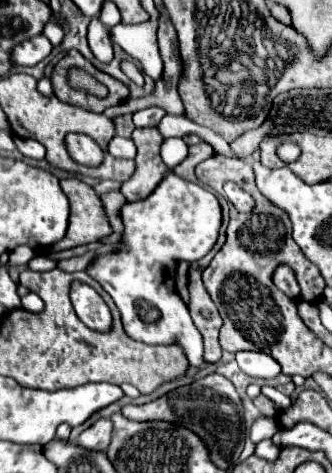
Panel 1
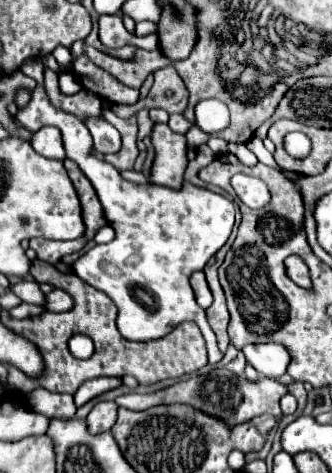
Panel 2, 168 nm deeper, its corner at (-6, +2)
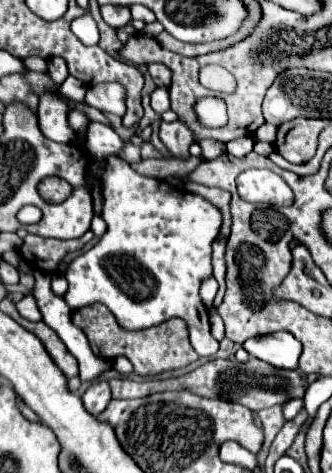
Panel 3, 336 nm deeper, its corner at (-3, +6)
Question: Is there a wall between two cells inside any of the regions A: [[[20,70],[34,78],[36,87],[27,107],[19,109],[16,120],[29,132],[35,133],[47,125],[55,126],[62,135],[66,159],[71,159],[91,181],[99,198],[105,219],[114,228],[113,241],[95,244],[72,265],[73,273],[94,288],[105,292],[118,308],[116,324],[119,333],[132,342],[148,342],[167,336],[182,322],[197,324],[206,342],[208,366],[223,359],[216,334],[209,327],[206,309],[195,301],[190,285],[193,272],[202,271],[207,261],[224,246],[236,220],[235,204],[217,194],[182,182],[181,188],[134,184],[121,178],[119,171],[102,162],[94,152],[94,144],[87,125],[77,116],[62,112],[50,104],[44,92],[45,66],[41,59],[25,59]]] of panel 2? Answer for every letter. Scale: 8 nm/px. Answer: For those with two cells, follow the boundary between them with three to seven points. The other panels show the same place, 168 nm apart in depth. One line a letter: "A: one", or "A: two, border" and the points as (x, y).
A: one

